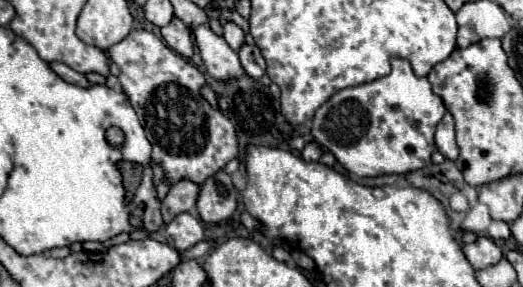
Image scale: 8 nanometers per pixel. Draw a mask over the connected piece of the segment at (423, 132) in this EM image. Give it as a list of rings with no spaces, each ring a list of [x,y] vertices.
[[[393,57],[389,75],[341,89],[323,103],[313,117],[311,135],[357,177],[411,173],[431,165],[433,135],[443,115],[443,99],[431,91],[427,77],[417,77],[407,59]]]

